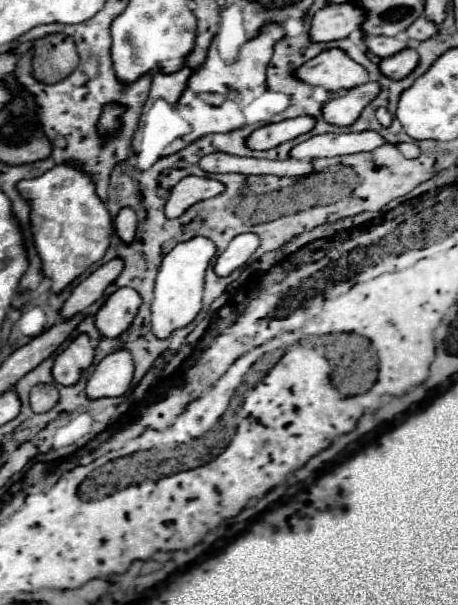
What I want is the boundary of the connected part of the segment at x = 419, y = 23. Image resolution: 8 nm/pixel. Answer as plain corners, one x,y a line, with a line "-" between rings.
420,16
420,18
406,30
406,36
408,36
410,40
424,42
424,40
432,38
436,32
438,32
438,26
436,26
434,22
430,22
426,16

